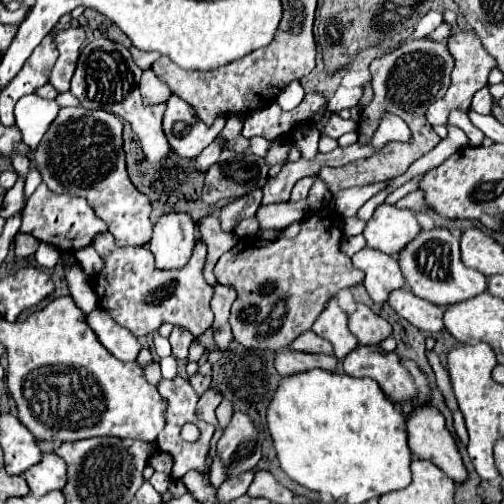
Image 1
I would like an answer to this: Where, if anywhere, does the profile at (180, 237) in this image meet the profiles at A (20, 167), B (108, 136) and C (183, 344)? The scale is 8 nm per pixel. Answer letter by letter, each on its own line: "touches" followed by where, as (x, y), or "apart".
A: apart
B: touches (151, 234)
C: apart

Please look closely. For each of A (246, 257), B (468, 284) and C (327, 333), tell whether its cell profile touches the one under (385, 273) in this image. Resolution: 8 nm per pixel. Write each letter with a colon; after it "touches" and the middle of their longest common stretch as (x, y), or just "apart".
A: touches (358, 268)
B: touches (401, 272)
C: apart

